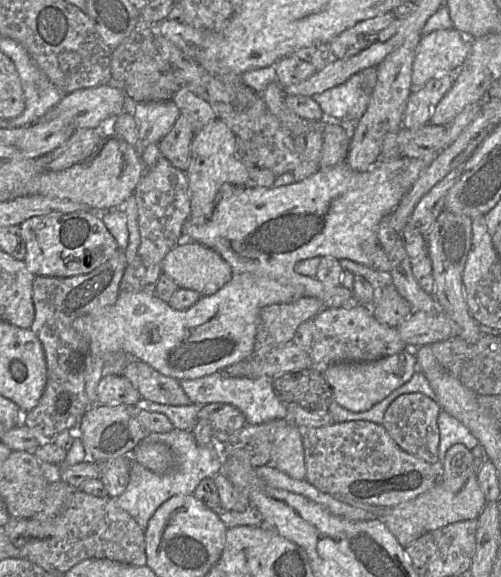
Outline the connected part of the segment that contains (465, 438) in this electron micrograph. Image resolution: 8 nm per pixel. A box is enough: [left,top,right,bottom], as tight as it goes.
[436,410,479,466]

